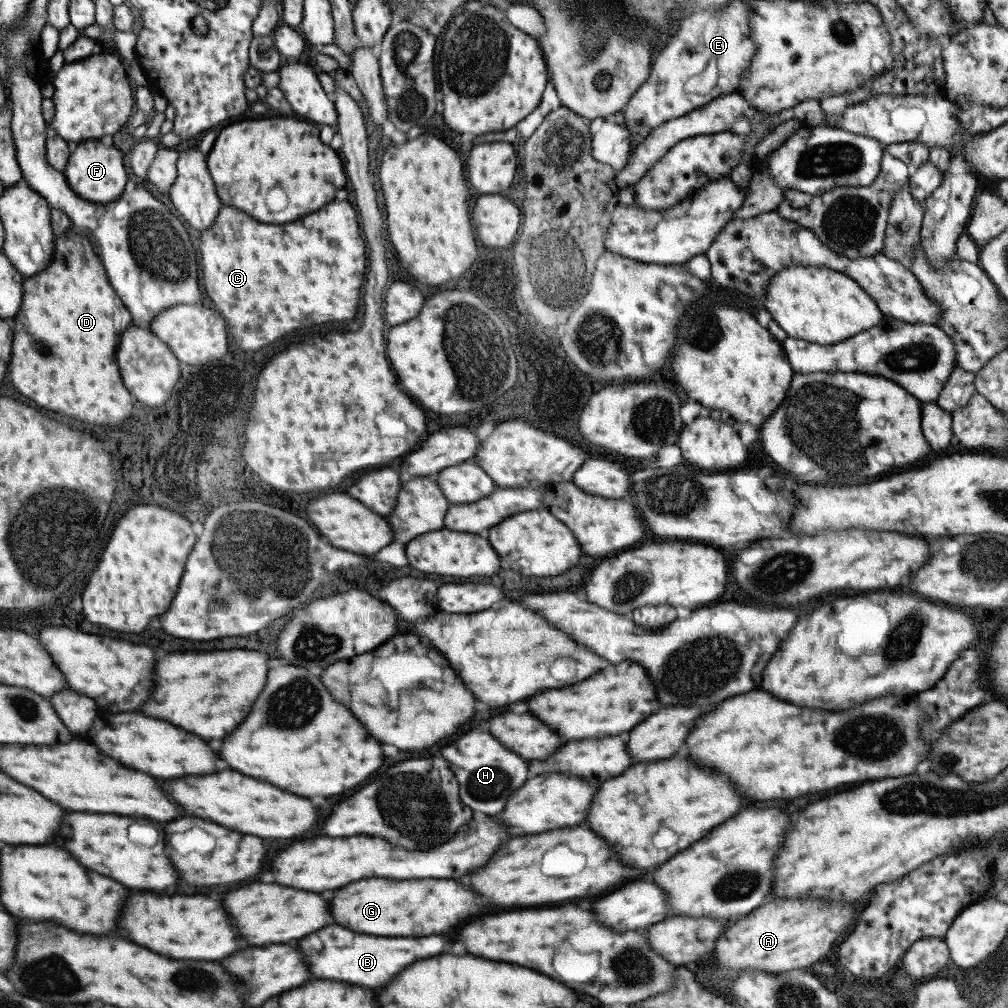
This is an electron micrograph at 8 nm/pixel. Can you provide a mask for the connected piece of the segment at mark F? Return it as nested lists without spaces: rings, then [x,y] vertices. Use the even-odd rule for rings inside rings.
[[[95,139],[78,142],[71,147],[69,158],[64,166],[64,177],[68,187],[83,200],[94,203],[118,202],[127,172],[123,167],[122,153],[116,147],[103,146]]]

